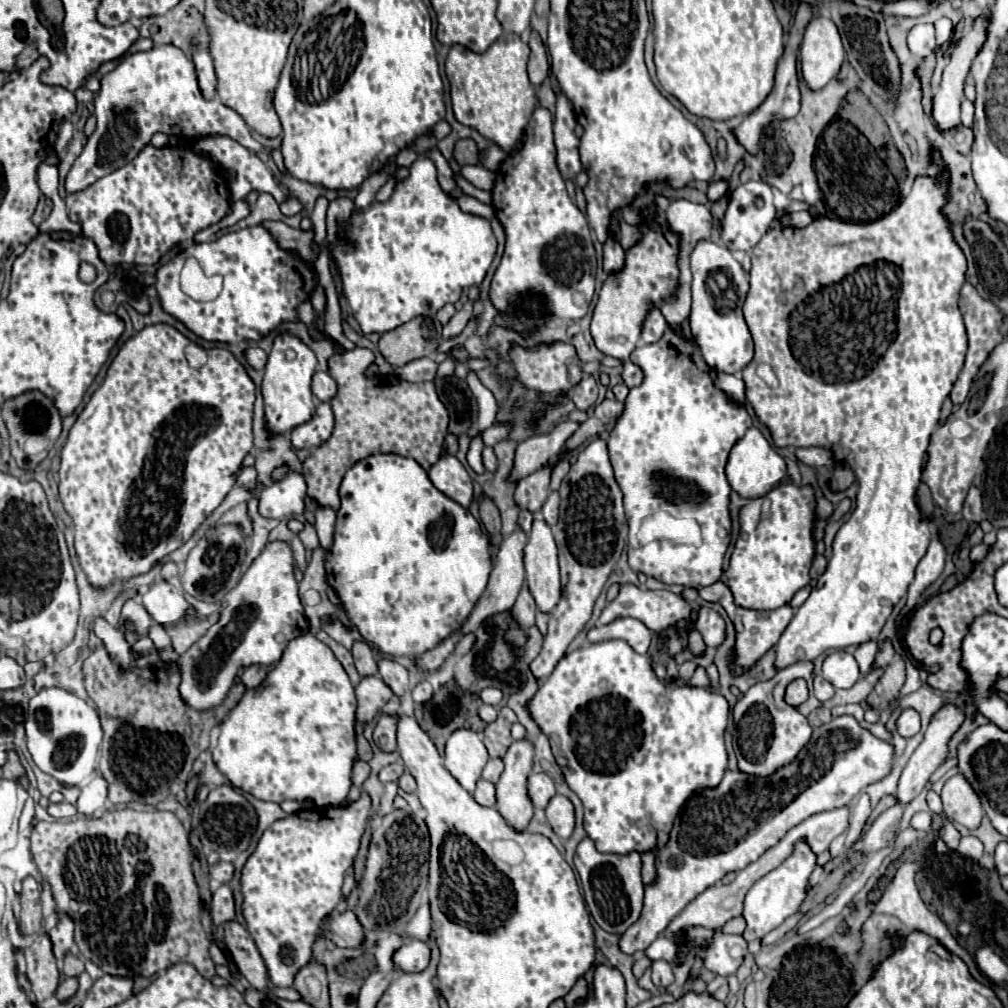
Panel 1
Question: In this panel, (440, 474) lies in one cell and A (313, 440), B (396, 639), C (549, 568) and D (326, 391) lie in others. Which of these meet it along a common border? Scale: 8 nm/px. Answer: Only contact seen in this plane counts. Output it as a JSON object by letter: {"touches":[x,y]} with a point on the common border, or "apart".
{"A":"apart","B":{"touches":[443,492]},"C":"apart","D":"apart"}

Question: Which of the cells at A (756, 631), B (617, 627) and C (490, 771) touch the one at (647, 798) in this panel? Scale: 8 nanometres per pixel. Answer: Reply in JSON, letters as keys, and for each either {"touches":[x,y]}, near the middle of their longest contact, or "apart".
{"A":"apart","B":{"touches":[618,639]},"C":"apart"}

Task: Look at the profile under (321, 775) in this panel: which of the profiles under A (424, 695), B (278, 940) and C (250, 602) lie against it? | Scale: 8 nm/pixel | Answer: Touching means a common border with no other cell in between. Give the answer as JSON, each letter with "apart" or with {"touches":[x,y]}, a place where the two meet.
{"A":"apart","B":{"touches":[329,805]},"C":{"touches":[286,646]}}

